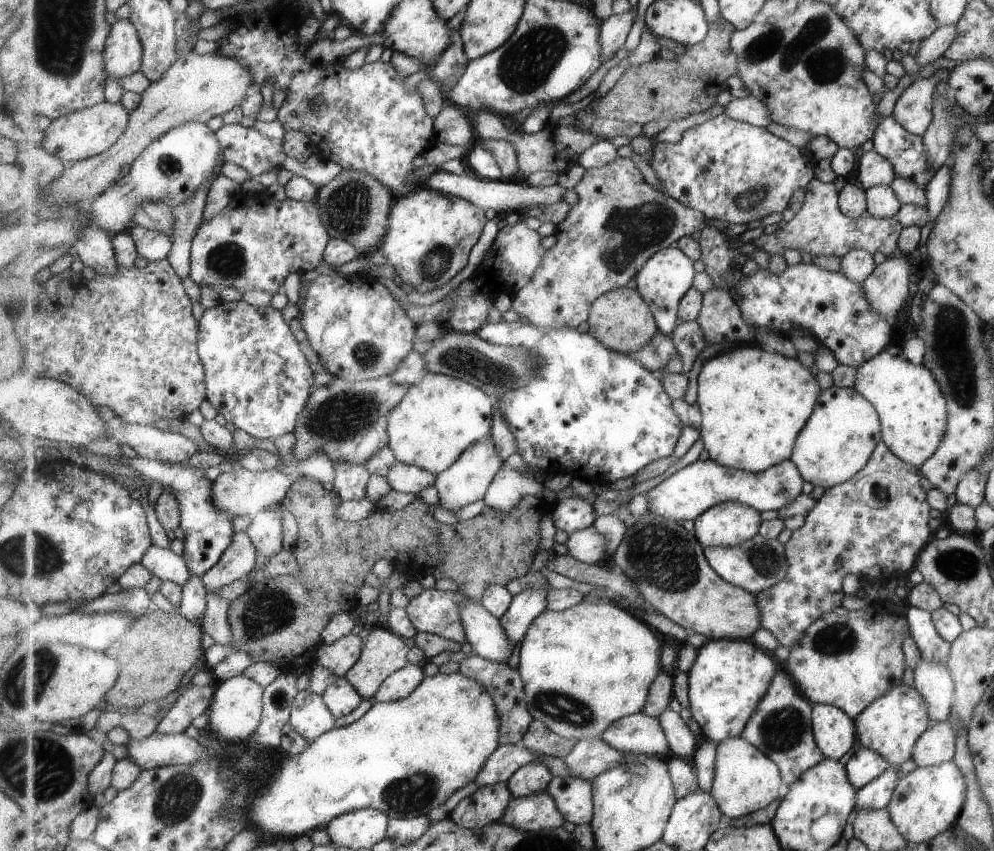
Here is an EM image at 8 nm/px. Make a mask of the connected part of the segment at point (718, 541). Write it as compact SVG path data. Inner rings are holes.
M719 502L696 519L695 532L701 545L735 547L760 534L761 512L741 502Z

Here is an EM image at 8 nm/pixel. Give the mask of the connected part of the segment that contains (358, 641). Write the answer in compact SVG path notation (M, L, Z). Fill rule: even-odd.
M349 634L331 645L321 645L316 662L330 668L337 676L345 677L346 672L361 658L365 640Z

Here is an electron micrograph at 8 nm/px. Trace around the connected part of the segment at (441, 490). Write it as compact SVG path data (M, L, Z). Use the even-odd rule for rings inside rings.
M493 437L483 438L477 443L472 444L464 454L460 456L451 468L444 470L438 474L436 483L434 484L439 494L439 500L445 509L453 512L462 506L485 499L489 486L493 483L493 478L497 477L497 472L506 465L503 458L499 456L497 446L493 444Z

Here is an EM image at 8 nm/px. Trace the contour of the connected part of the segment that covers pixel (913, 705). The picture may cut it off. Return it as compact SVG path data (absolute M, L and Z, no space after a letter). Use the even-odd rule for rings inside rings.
M902 680L901 684L887 688L881 696L877 696L877 699L873 700L873 703L869 704L869 707L866 707L854 720L861 746L871 748L888 764L897 766L912 757L916 741L932 725L928 718L925 700L912 685L907 685Z

